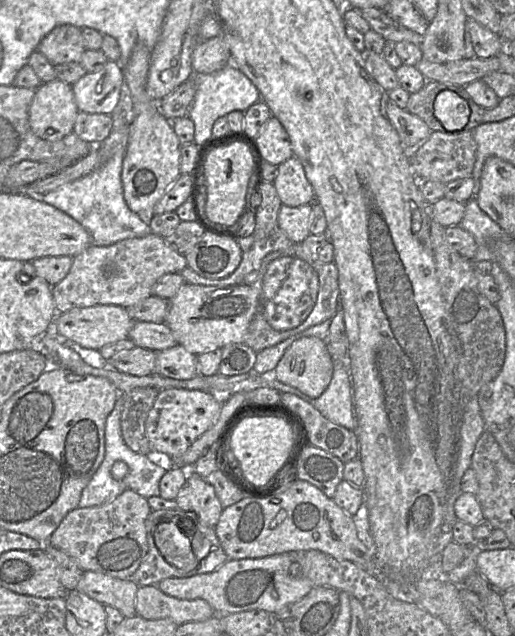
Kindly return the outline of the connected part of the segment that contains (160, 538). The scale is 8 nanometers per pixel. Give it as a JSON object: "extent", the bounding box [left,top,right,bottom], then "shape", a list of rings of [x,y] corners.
{"extent":[154,517,199,571],"shape":[[[174,517],[160,523],[154,531],[155,544],[164,559],[172,566],[185,571],[191,571],[197,566],[197,559],[191,545],[192,536],[187,534],[187,529],[190,527],[199,529],[194,523],[183,522]]]}

